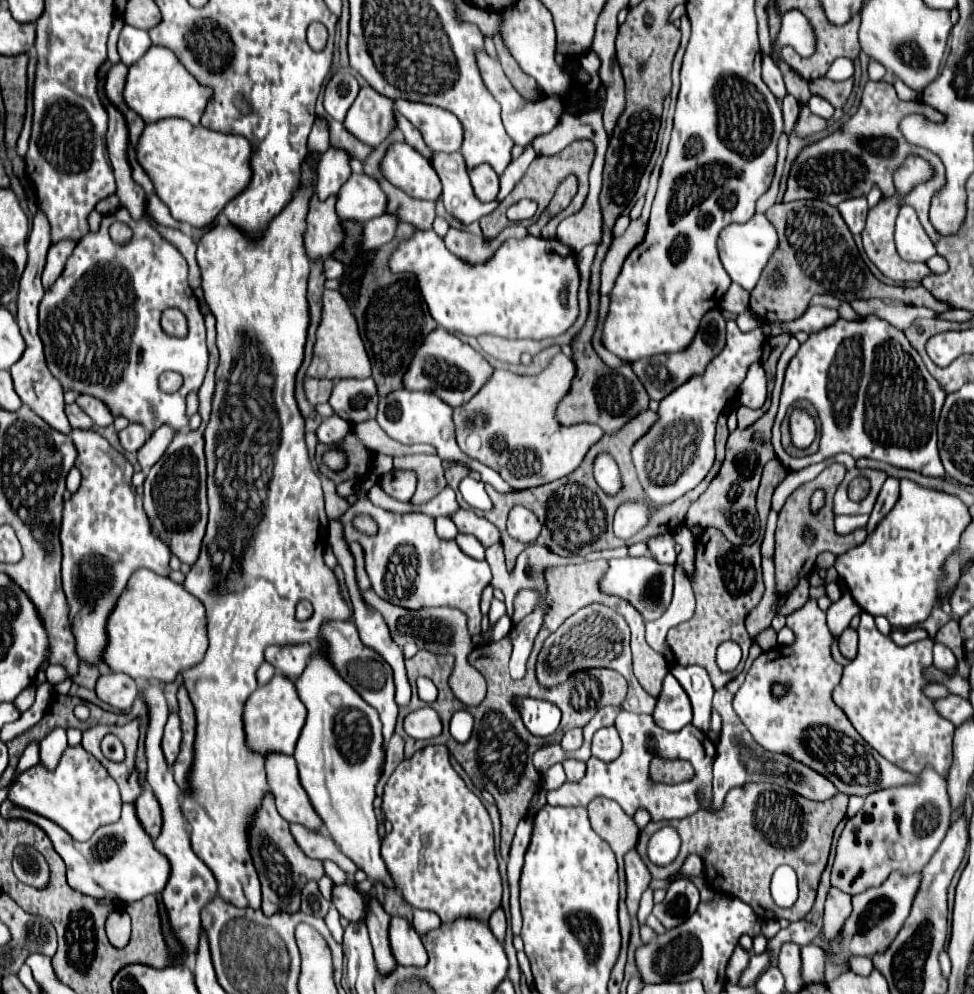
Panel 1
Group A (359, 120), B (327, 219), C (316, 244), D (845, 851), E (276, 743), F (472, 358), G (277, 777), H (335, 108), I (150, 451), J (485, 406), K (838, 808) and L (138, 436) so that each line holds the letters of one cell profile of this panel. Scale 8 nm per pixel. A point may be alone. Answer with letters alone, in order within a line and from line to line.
A
B C
D
E
F
G
H
I
J
K
L

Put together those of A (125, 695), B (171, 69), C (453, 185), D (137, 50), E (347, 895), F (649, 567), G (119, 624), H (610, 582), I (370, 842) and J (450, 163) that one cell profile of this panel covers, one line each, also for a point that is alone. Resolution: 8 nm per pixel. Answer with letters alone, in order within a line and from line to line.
A
B
C J
D
E
F H
G
I

